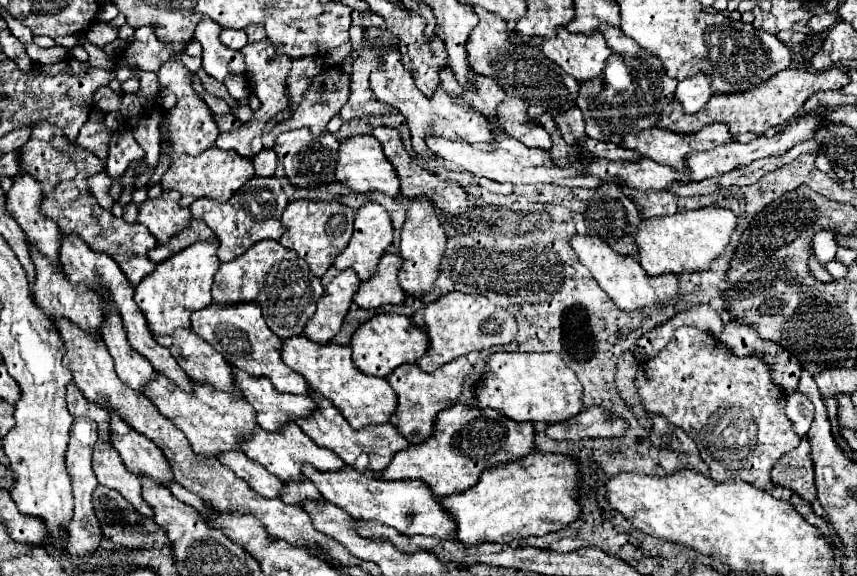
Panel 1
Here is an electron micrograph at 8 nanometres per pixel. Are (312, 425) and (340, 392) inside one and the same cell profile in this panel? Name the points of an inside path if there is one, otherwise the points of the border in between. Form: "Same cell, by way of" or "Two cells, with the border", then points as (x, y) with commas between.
Two cells, with the border (311, 389), (319, 397), (332, 402), (334, 408), (356, 430), (364, 429), (366, 426), (390, 423)

